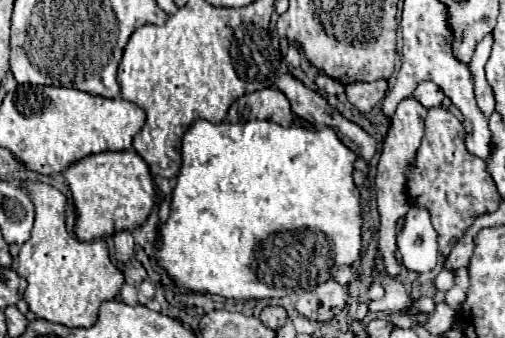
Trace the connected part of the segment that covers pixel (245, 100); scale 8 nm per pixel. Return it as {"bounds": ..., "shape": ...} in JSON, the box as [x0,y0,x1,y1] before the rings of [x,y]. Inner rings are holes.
{"bounds":[228,88,292,126],"shape":[[[264,88],[238,98],[228,110],[228,122],[246,122],[248,118],[274,120],[280,126],[290,126],[292,110],[284,92],[278,88]]]}

